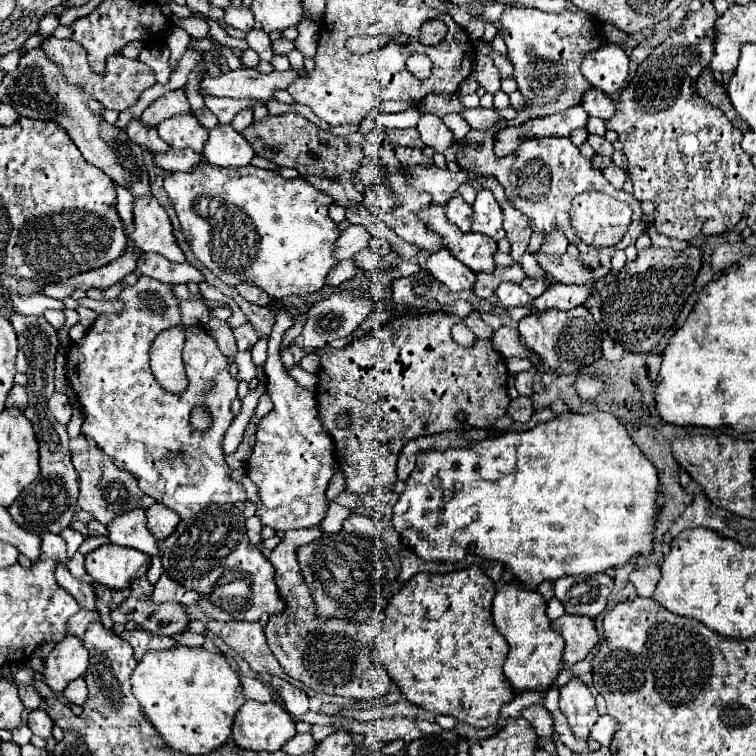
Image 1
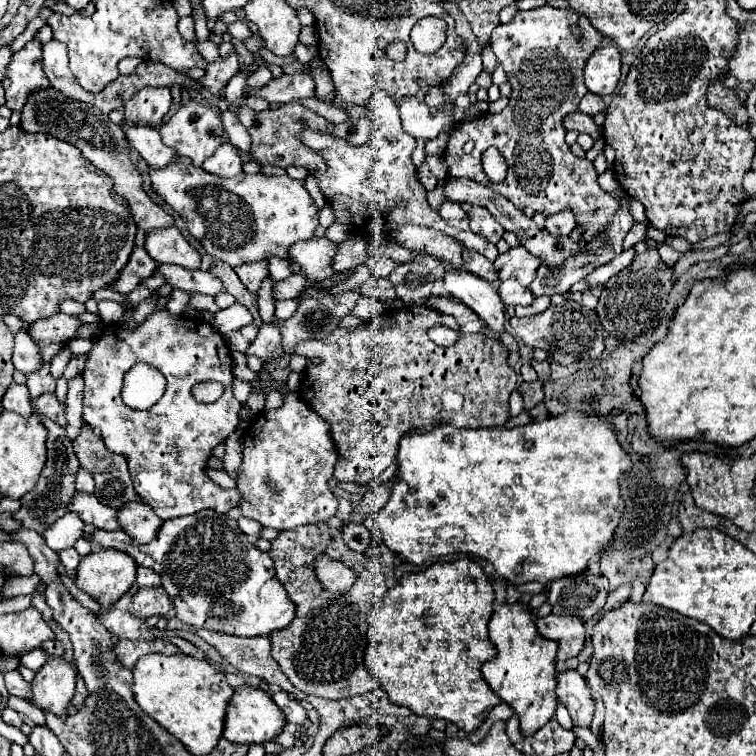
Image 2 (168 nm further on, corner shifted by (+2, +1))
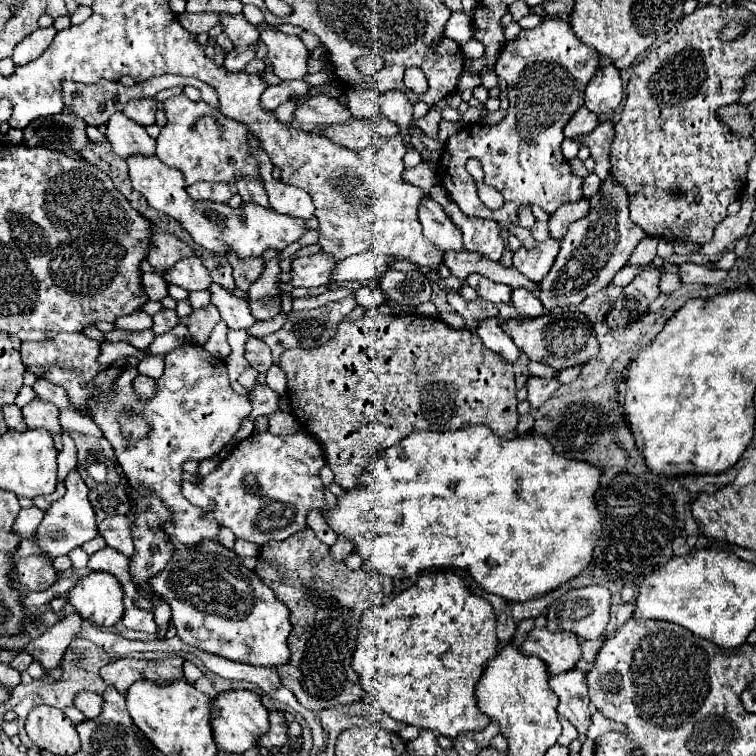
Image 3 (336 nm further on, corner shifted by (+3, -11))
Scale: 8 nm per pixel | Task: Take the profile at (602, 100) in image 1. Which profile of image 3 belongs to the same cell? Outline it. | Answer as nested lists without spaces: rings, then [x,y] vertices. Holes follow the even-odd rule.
[[[582,106],[576,112],[576,116],[572,116],[572,120],[566,124],[564,134],[566,134],[566,138],[576,138],[580,134],[592,132],[598,124],[600,124],[600,118],[594,112],[590,112],[586,106]]]

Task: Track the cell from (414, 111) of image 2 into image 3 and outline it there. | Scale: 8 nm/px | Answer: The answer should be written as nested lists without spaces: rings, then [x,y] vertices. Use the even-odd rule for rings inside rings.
[[[390,90],[390,92],[382,94],[380,96],[380,112],[400,128],[400,134],[406,136],[412,130],[412,122],[414,122],[412,104],[404,92]]]

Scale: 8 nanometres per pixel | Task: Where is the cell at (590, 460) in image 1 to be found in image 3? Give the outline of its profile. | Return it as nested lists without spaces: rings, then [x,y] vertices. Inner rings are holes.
[[[468,426],[464,430],[456,432],[424,432],[416,430],[408,438],[404,438],[400,444],[386,448],[376,460],[370,462],[366,474],[362,476],[360,484],[352,490],[346,490],[338,498],[338,506],[330,510],[328,514],[328,524],[336,534],[344,534],[354,542],[354,550],[362,554],[364,562],[370,568],[364,570],[378,570],[380,574],[392,576],[392,578],[410,578],[416,572],[421,572],[428,568],[445,569],[448,566],[464,568],[472,574],[472,578],[488,592],[502,596],[508,602],[526,602],[536,596],[542,596],[546,592],[552,592],[560,588],[564,582],[576,578],[580,572],[584,572],[592,560],[596,542],[604,530],[604,520],[602,514],[596,506],[594,494],[600,488],[600,478],[602,478],[602,468],[596,464],[588,464],[582,460],[570,460],[566,456],[560,456],[552,450],[552,444],[546,436],[534,436],[534,438],[514,438],[514,440],[504,440],[496,436],[488,426]]]

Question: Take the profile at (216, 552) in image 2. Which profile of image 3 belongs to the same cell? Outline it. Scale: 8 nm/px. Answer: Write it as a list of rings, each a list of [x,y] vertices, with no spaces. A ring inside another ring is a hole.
[[[202,540],[194,548],[192,546],[176,546],[174,552],[172,552],[172,556],[170,556],[170,560],[168,560],[168,564],[166,564],[166,568],[162,572],[158,572],[156,576],[152,576],[152,580],[148,580],[144,586],[150,592],[156,592],[158,596],[162,596],[170,604],[170,608],[172,608],[172,624],[176,626],[176,636],[182,642],[186,642],[186,644],[190,644],[190,646],[194,646],[198,650],[224,656],[228,660],[238,660],[238,662],[246,662],[246,664],[254,664],[254,666],[280,666],[280,664],[288,662],[290,652],[288,652],[286,640],[288,640],[288,634],[290,634],[290,610],[280,600],[276,600],[274,592],[258,578],[258,574],[254,570],[250,570],[250,568],[246,568],[242,564],[242,558],[232,548],[226,548],[220,542],[216,542],[216,540]]]

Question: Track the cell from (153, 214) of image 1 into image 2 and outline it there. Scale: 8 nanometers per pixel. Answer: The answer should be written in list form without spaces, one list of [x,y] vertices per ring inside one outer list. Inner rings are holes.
[[[175,226],[149,232],[145,250],[159,264],[175,264],[189,270],[197,270],[201,266],[201,256],[197,248],[193,248]]]

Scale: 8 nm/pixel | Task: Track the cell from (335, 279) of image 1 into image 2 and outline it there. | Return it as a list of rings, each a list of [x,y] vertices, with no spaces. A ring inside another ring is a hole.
[[[303,272],[291,274],[291,276],[287,276],[285,280],[281,280],[281,282],[277,282],[277,284],[273,286],[273,298],[277,298],[277,300],[295,298],[305,284],[307,284],[307,278],[303,276]]]

